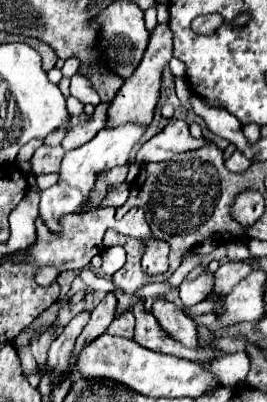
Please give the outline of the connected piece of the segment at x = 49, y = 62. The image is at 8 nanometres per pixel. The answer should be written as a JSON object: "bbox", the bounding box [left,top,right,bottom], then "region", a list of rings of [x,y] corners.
{"bbox":[37,40,58,70],"region":[[[39,40],[39,47],[37,49],[38,53],[42,57],[42,62],[44,62],[44,70],[50,70],[54,64],[56,64],[58,57],[55,52],[48,46],[48,44]]]}

